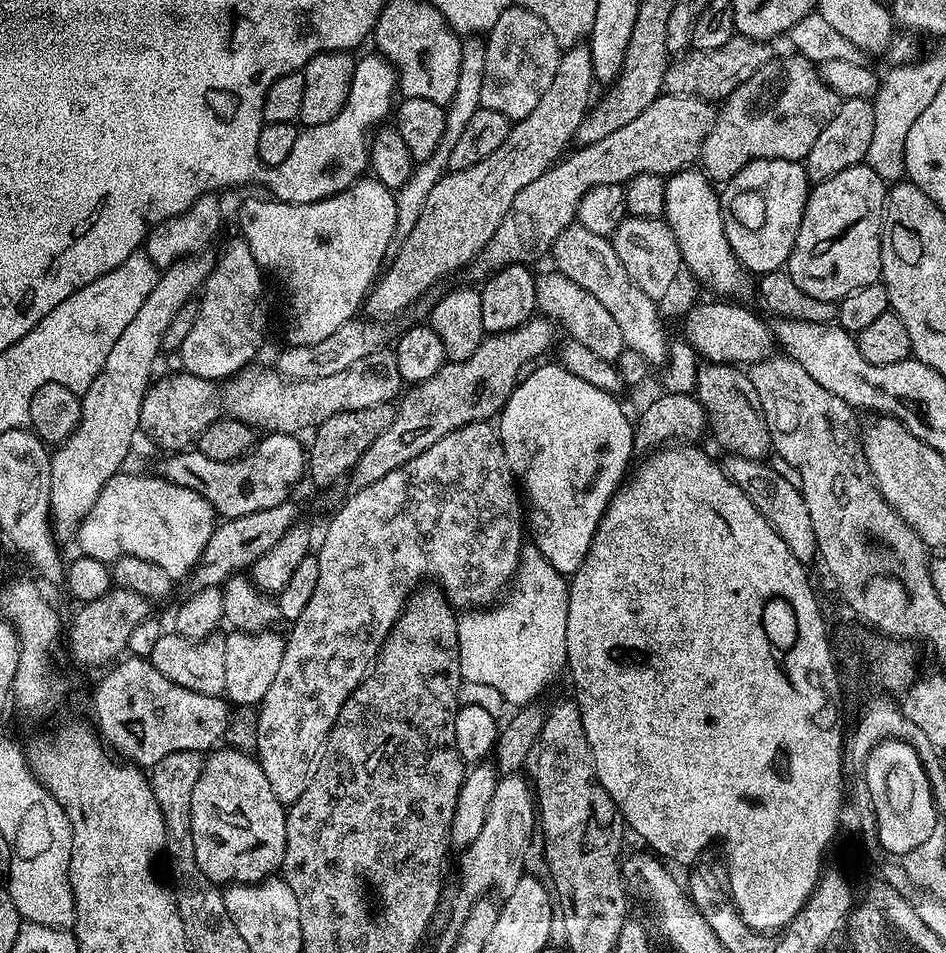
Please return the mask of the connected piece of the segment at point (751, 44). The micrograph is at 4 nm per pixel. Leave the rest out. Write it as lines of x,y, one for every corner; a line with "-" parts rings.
733,34
730,42
718,46
716,50
688,50
681,60
673,59
669,63
664,75
665,89
673,96
697,96
709,102
723,101
725,96
742,86
742,82
746,82
746,78
750,78
750,74
754,74
769,59
770,52
764,48
767,47
763,40

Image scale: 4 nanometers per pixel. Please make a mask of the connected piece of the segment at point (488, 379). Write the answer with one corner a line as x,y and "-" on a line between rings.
533,316
520,327
512,331
502,331
485,335
478,349
462,362
447,361
439,368
438,373
428,378
426,382
413,385
405,391
397,405
394,421
386,428
385,433
380,434
368,451
370,458
371,481
384,478
398,466
405,465
411,458
416,458
422,451
429,449
438,439
446,434
460,429
464,425
481,423
493,419
504,407
508,396
516,387
520,373
518,372
530,361
546,353
556,338
555,321
545,316

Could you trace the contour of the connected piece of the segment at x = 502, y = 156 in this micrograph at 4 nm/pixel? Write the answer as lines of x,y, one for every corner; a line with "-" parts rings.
586,46
568,48
560,57
554,82
550,82
538,106
534,106
534,110
530,110
526,118
513,123
506,142
502,142
502,146
498,146
498,150
494,150
490,158
482,158
482,162
466,170
449,171
448,176
442,177
425,194
424,205
421,206
408,237
404,241
399,241
401,244
400,249
399,244
395,249
396,257
394,252
390,263
381,271
366,297
366,312
368,308
367,315
371,319
387,321
390,316
406,311
419,296
426,295
443,276
448,276
459,268
467,269
471,265
476,255
488,245
490,238
494,238
494,230
498,230
502,218
506,218
506,210
510,210
514,194
518,194
518,190
524,189
525,186
530,186
534,178
542,178
542,174
546,174
546,170
569,151
568,143
575,138
576,131
584,124
584,115
588,112
588,99
592,96
592,84
594,85
594,77
590,50

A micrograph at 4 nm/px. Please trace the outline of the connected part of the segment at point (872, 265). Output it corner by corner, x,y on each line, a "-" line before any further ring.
867,162
838,170
838,174
811,185
802,214
802,226
798,226
798,238
794,238
786,265
786,271
799,289
811,298
839,302
851,292
860,291
880,280
880,229
884,227
885,199
886,182
874,174

